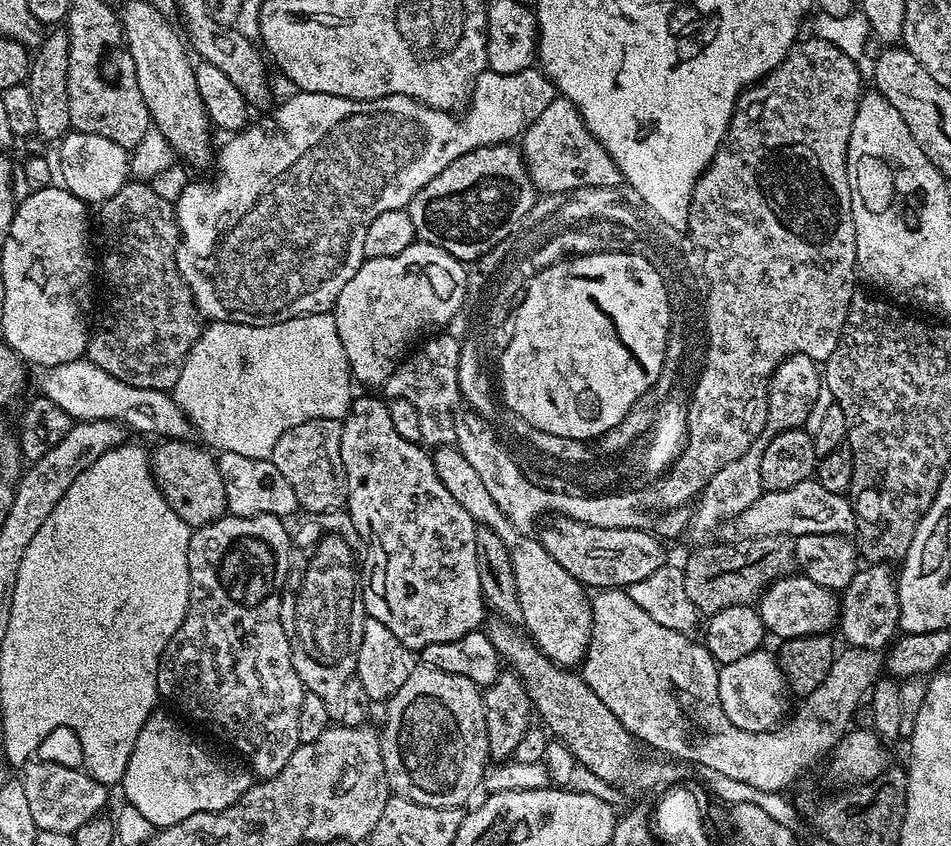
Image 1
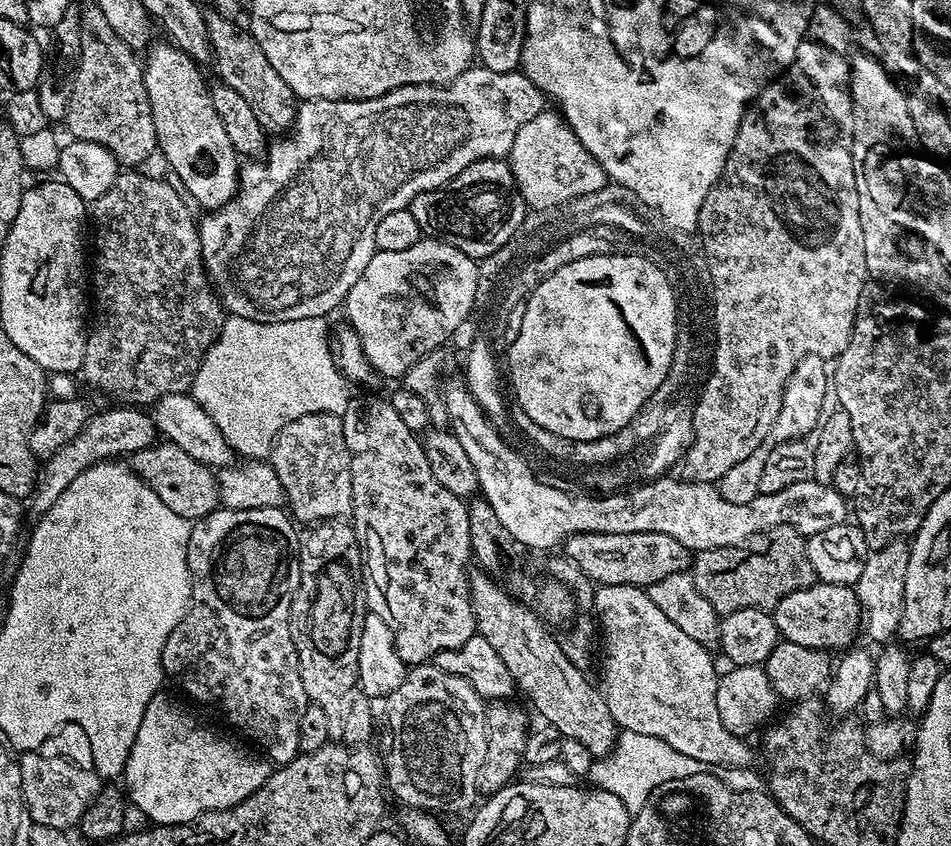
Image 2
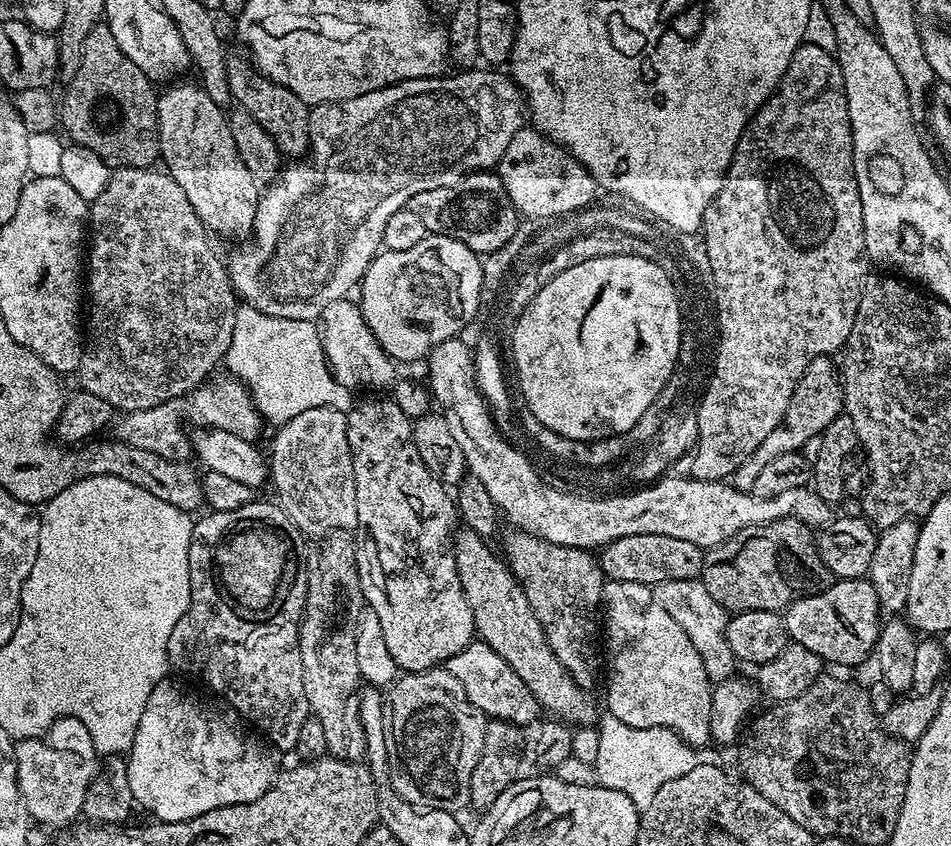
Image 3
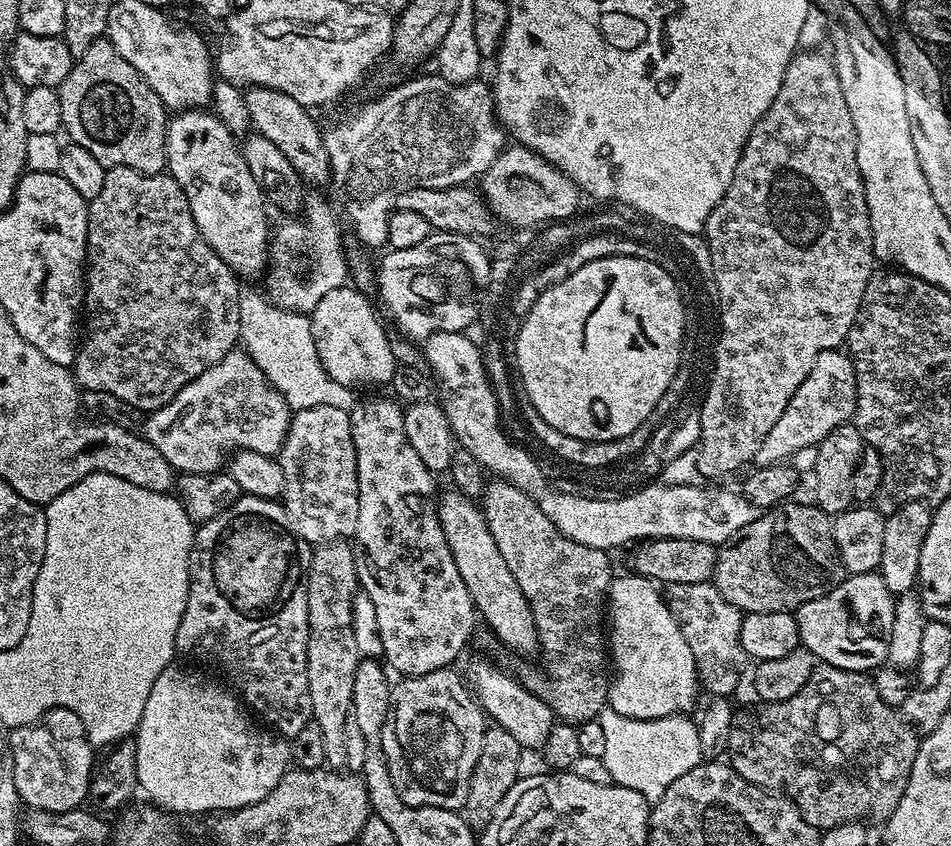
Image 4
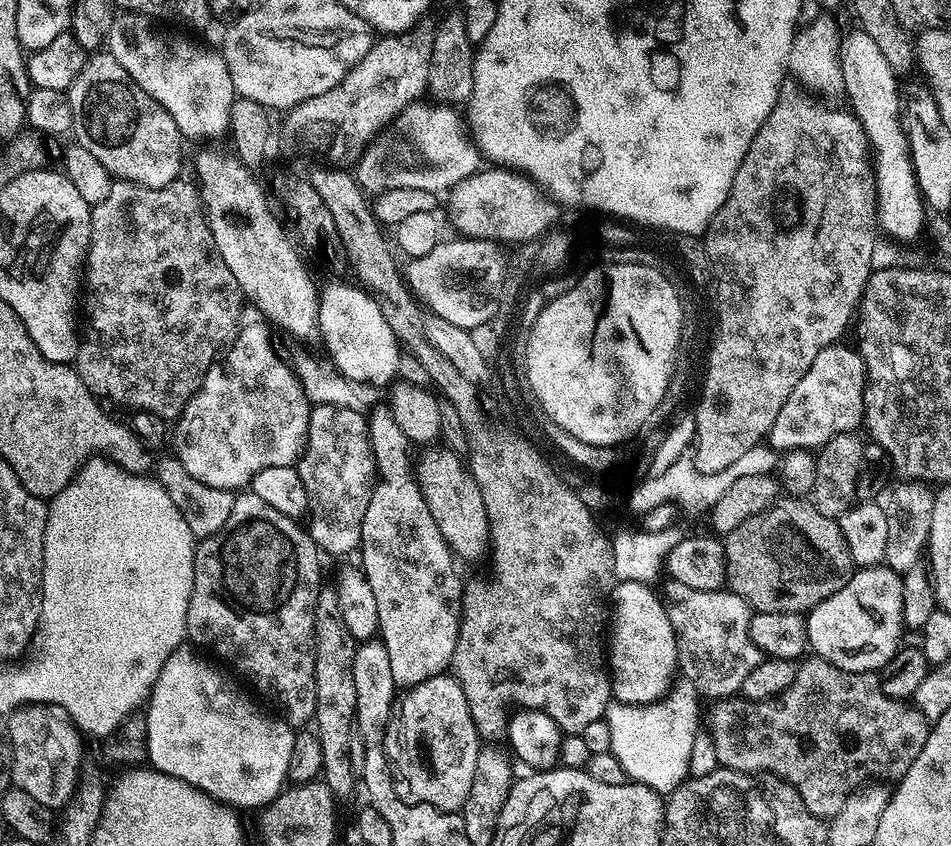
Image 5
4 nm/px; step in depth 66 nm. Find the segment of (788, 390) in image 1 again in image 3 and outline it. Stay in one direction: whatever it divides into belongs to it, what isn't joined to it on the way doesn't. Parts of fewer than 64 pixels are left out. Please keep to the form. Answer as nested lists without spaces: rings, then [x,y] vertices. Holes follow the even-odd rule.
[[[819,356],[810,362],[810,366],[804,372],[804,377],[798,382],[794,394],[790,398],[790,406],[778,426],[770,430],[770,435],[766,437],[766,442],[732,471],[730,483],[732,487],[737,488],[740,492],[751,492],[754,486],[754,478],[758,478],[758,473],[762,471],[762,466],[766,462],[778,458],[778,454],[783,452],[798,452],[805,446],[808,439],[819,437],[821,432],[834,422],[836,416],[844,412],[844,390],[842,387],[841,377],[838,375],[838,368],[832,365],[833,361],[827,356]]]

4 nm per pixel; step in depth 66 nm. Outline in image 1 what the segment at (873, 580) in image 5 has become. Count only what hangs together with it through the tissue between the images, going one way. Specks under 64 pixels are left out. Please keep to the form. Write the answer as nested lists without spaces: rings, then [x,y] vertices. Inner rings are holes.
[[[789,574],[776,580],[761,594],[758,611],[765,629],[785,641],[799,636],[831,633],[840,615],[840,605],[833,589],[818,586],[818,582],[810,582],[810,578],[805,576]]]

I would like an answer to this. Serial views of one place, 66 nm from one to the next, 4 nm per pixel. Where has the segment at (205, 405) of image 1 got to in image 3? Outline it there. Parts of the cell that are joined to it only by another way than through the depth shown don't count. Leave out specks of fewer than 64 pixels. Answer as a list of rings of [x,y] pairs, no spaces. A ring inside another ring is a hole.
[[[241,303],[236,309],[234,334],[226,357],[233,377],[248,387],[257,413],[272,426],[285,424],[294,414],[315,408],[349,409],[354,396],[342,387],[328,367],[317,325],[310,320],[274,318]]]

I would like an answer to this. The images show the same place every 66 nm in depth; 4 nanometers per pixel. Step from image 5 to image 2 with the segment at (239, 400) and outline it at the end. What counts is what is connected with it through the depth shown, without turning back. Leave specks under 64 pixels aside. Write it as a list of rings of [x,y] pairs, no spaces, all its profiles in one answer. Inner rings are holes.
[[[112,406],[105,412],[89,415],[86,426],[82,426],[82,434],[74,438],[74,442],[66,442],[62,450],[58,450],[54,455],[47,457],[39,469],[36,484],[32,487],[30,503],[36,514],[42,514],[58,502],[62,490],[78,478],[80,472],[85,472],[91,464],[103,464],[113,458],[120,458],[125,454],[141,452],[144,448],[151,448],[157,443],[158,433],[156,423],[152,421],[151,415],[147,411],[136,406]]]

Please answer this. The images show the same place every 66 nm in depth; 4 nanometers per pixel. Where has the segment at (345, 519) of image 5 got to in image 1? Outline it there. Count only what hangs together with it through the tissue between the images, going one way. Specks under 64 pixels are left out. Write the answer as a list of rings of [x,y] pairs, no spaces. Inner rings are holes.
[[[318,418],[294,426],[278,438],[270,457],[282,470],[286,482],[296,495],[297,505],[305,513],[335,512],[345,507],[348,498],[346,470],[342,466],[342,423],[330,418]]]

